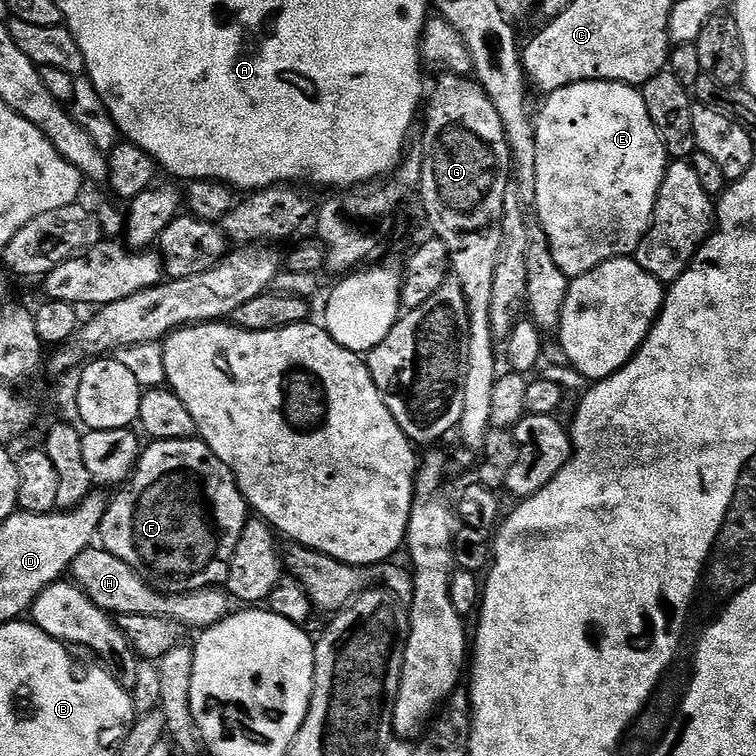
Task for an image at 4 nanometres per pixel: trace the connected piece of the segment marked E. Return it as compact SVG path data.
M591 80L566 86L562 90L547 93L540 113L535 113L536 145L538 146L538 174L536 175L536 207L535 216L540 219L542 230L546 230L546 238L550 242L550 254L554 254L554 262L558 262L558 270L568 276L569 281L577 280L582 274L594 270L594 266L602 266L602 262L610 262L623 256L635 257L642 238L652 225L654 206L658 198L658 190L662 186L662 178L666 174L670 157L666 146L662 146L662 138L658 138L658 130L654 130L654 122L650 122L650 114L646 110L644 93L639 87L631 84L619 84L609 80Z

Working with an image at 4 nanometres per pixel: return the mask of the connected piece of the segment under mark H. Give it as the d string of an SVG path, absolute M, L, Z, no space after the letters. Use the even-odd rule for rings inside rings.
M102 546L88 548L74 558L70 569L71 579L103 612L119 618L128 615L152 615L158 618L176 620L185 629L203 630L213 628L227 618L234 608L234 601L223 587L203 588L185 592L183 596L170 596L151 588L134 569L126 566L122 558L114 558Z

